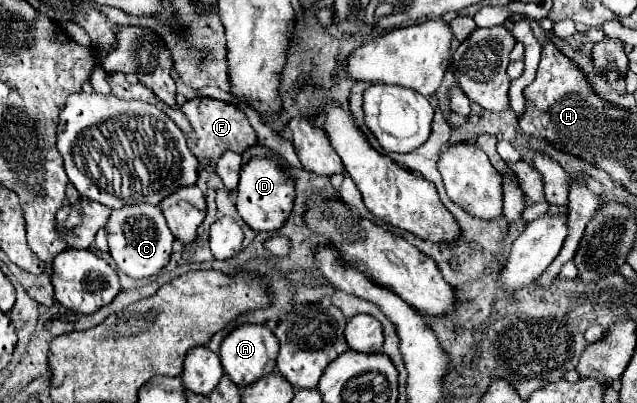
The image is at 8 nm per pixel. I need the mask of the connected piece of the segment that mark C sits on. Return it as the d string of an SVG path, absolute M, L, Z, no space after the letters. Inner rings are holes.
M136 204L136 206L112 210L104 230L106 230L108 246L110 246L110 256L114 258L116 266L130 278L150 278L158 274L170 262L174 236L168 230L158 204L156 206Z

